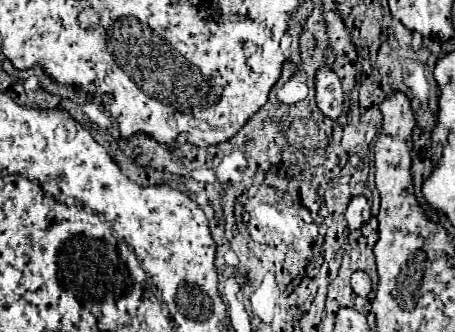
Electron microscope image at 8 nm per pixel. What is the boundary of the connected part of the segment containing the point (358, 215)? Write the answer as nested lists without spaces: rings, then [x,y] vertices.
[[[364,196],[352,198],[344,216],[346,216],[346,224],[350,230],[358,230],[362,224],[366,224],[370,220],[370,206],[368,206],[366,198]]]

